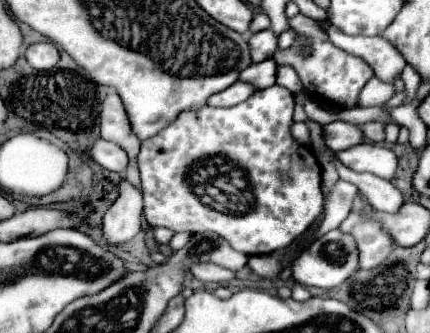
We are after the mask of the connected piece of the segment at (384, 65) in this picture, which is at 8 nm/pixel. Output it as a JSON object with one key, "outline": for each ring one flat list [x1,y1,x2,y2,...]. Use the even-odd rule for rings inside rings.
{"outline":[[330,25,326,33,338,49,344,49,356,57,362,57,374,69,374,75,390,85,402,75,402,71,406,67,406,61,402,59,402,55,394,47,390,47,390,43,386,39,350,37,350,35,344,35,342,31,338,31,334,25]]}

